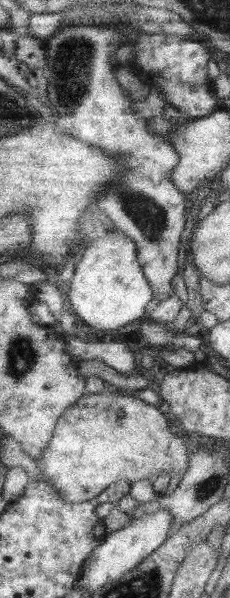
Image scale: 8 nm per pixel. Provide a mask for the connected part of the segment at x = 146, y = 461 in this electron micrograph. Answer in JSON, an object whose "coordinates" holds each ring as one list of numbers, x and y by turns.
{"coordinates":[[108,386,104,392,84,394,60,416,47,449,35,459,43,475,39,482,51,485,63,502,75,504,92,500,119,480,132,484,163,474,184,475,189,467,185,439,181,430,172,432,158,406]]}

